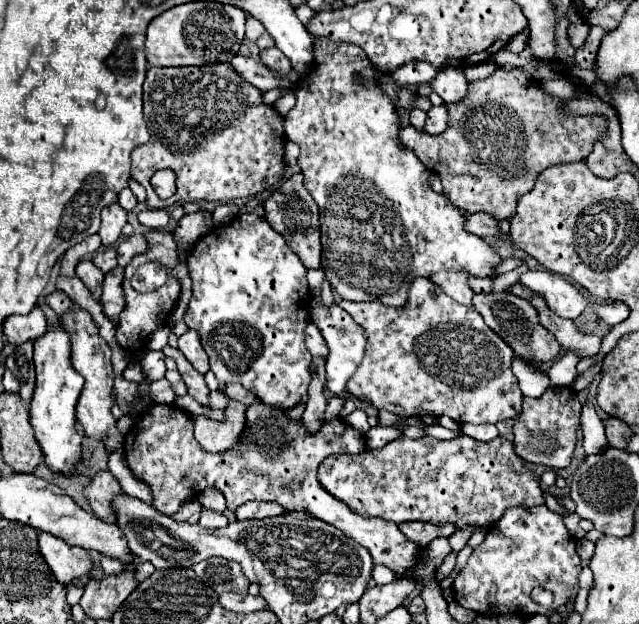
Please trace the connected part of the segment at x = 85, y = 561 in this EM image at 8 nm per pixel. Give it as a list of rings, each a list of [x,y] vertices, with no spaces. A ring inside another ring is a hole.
[[[39,530],[37,536],[39,536],[37,540],[39,540],[41,556],[61,584],[69,584],[73,578],[81,578],[81,580],[89,578],[93,560],[87,554],[87,550],[79,546],[71,546],[65,540],[51,536],[49,532],[43,530]]]

